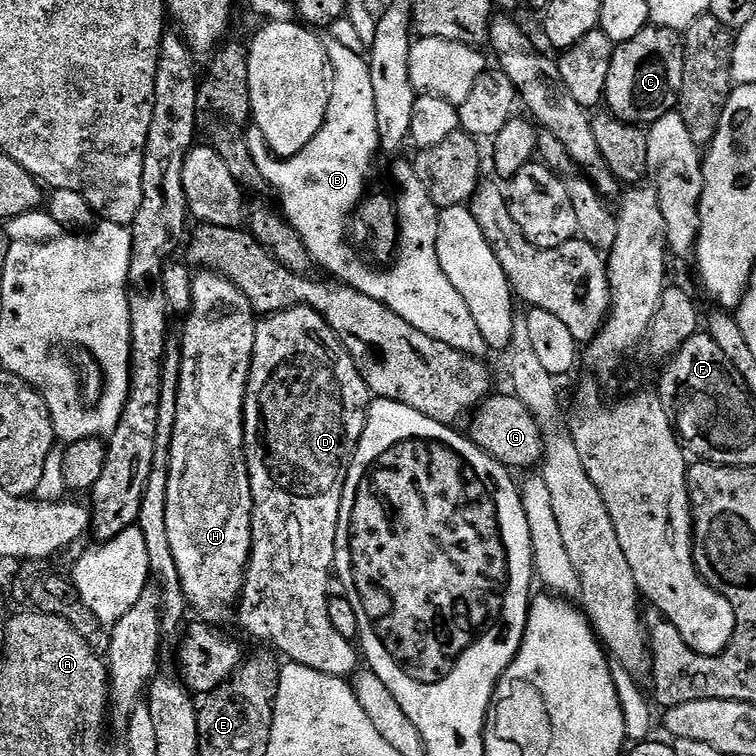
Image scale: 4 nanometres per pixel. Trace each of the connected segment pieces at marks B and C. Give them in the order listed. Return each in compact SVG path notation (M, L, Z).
M331 38L324 40L324 49L328 52L333 74L330 106L322 130L314 134L312 141L299 154L281 158L269 150L268 143L262 138L262 130L249 127L246 137L255 165L275 195L280 195L279 207L301 236L313 261L319 267L321 264L329 272L325 272L329 277L382 302L394 310L394 314L410 322L414 330L422 330L422 334L430 334L430 338L438 338L438 342L446 342L446 346L468 356L487 357L490 349L474 322L474 314L470 314L470 306L462 302L462 294L454 290L454 282L446 278L438 262L436 243L441 209L430 198L411 163L396 168L400 193L394 196L398 251L391 265L393 268L389 272L375 272L370 265L360 261L355 252L357 249L350 243L352 214L366 195L364 187L368 184L372 163L376 160L376 152L381 151L378 114L374 110L374 82L370 82L367 59L359 51Z
M649 26L630 38L630 42L615 45L610 62L610 74L606 78L606 90L603 103L608 104L607 111L627 124L650 126L658 118L677 107L678 97L682 90L684 77L684 38L673 28L657 28Z

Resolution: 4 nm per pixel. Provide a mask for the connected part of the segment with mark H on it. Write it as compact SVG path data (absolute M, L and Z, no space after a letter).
M200 270L192 277L193 304L184 321L184 338L179 341L182 354L182 370L180 371L180 386L178 388L178 414L174 422L174 434L170 458L168 459L168 486L166 488L166 530L169 531L170 550L174 553L174 562L178 565L178 578L182 582L184 599L188 601L191 611L201 612L203 619L217 622L224 616L228 607L237 603L244 589L244 574L248 571L248 556L252 553L252 491L250 490L250 474L248 459L244 456L244 399L248 375L254 354L254 338L256 337L257 313L252 311L248 295L234 282L221 276L215 270Z

